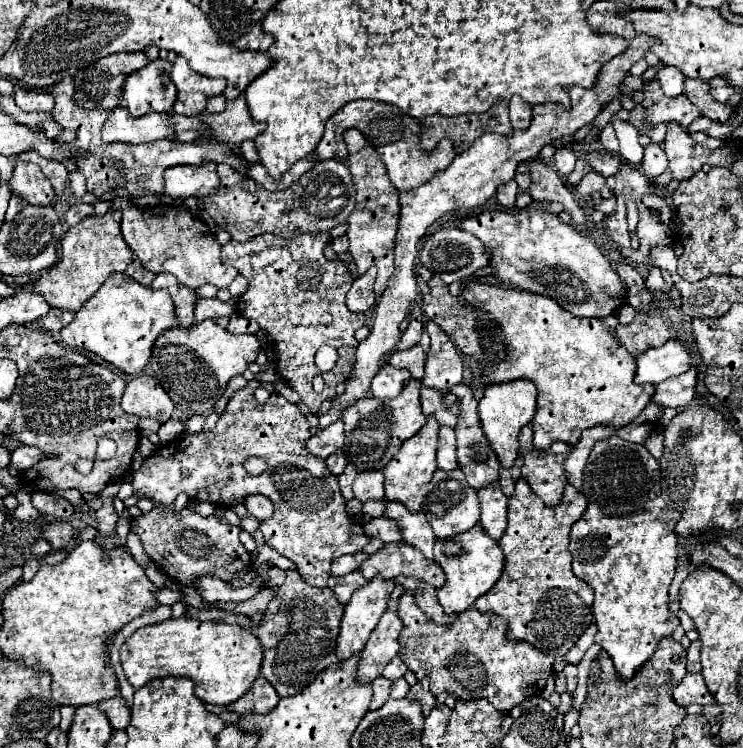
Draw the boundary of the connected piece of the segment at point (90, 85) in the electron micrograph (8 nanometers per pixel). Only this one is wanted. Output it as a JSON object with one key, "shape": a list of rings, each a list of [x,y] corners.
{"shape":[[[118,52],[116,56],[100,58],[96,64],[92,64],[90,68],[80,70],[76,74],[76,104],[80,104],[86,110],[92,110],[92,108],[104,108],[104,110],[118,108],[126,76],[130,76],[132,72],[144,68],[148,62],[150,60],[146,58],[144,52]]]}

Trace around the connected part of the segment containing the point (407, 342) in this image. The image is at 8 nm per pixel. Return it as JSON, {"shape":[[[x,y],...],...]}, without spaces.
{"shape":[[[414,306],[408,330],[400,336],[400,344],[392,352],[388,352],[388,356],[394,354],[394,352],[400,352],[400,350],[408,350],[412,346],[418,346],[420,344],[420,334],[422,334],[422,312],[420,312],[418,306]]]}

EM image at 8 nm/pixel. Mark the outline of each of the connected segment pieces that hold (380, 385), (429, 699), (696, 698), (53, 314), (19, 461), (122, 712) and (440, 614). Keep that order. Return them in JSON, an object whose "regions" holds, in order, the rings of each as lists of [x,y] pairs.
{"regions":[[[[384,364],[384,368],[380,368],[380,372],[374,376],[370,384],[370,392],[378,400],[390,400],[402,392],[402,388],[408,384],[410,378],[412,378],[410,372]]],[[[424,678],[424,680],[418,680],[414,686],[412,686],[412,690],[408,692],[408,696],[406,698],[410,698],[410,700],[416,700],[416,702],[420,702],[422,704],[422,712],[424,712],[424,716],[428,716],[430,714],[430,710],[436,706],[436,696],[432,696],[432,692],[430,692],[430,688],[428,688],[428,680]]],[[[686,674],[684,680],[676,686],[674,690],[674,700],[680,706],[688,706],[688,704],[712,704],[716,702],[712,698],[712,694],[708,692],[702,674]]],[[[52,308],[44,318],[36,320],[38,326],[42,330],[48,330],[48,332],[60,332],[68,322],[72,322],[76,316],[76,312],[64,312],[64,310],[56,310]]],[[[20,446],[18,450],[12,452],[12,464],[14,468],[18,470],[26,470],[26,468],[32,468],[36,462],[40,462],[42,458],[46,458],[48,454],[40,452],[38,448],[32,448],[32,446]]],[[[122,696],[104,700],[98,704],[98,708],[108,716],[112,730],[126,730],[126,726],[130,724],[130,710],[126,708],[126,702]]],[[[396,576],[392,582],[404,586],[406,591],[415,592],[414,597],[418,606],[426,616],[430,616],[436,624],[448,624],[448,622],[452,622],[454,616],[448,616],[448,614],[443,611],[441,605],[438,604],[436,600],[437,589],[434,586],[424,584],[422,580],[416,580],[416,578],[412,578],[412,576]]]]}

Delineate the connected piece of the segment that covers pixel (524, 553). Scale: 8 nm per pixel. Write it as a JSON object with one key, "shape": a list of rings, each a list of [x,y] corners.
{"shape":[[[520,478],[510,496],[508,528],[500,538],[500,548],[506,556],[502,578],[474,602],[480,612],[506,618],[514,640],[528,642],[554,658],[564,656],[594,620],[592,588],[574,576],[568,550],[570,528],[586,512],[586,506],[584,494],[572,488],[572,484],[566,484],[560,504],[546,506],[528,482]]]}

